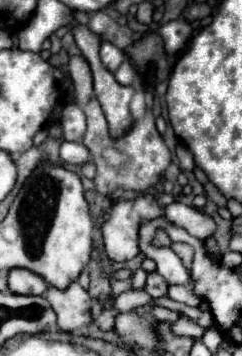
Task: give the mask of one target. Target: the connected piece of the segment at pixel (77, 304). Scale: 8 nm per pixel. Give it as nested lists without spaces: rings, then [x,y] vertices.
[[[75,281],[69,289],[59,291],[49,287],[45,291],[45,299],[53,305],[57,313],[57,325],[61,331],[77,333],[91,325],[91,297],[89,293]]]

